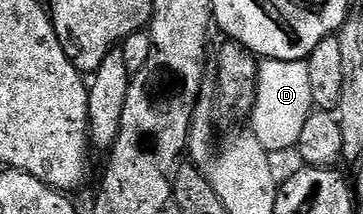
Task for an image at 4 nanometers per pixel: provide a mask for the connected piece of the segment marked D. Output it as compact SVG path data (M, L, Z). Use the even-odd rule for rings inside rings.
M264 59L257 68L257 95L251 115L251 133L268 152L290 150L296 147L299 135L315 107L311 100L311 80L307 61Z

